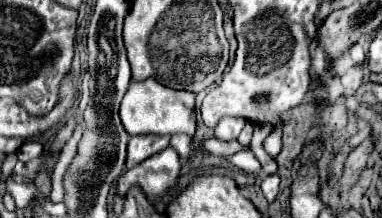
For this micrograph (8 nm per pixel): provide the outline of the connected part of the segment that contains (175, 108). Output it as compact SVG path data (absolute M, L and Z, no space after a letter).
M148 77L144 81L132 81L120 103L120 119L130 135L140 135L140 133L194 135L197 127L196 115L194 115L194 93L164 87L154 77Z

